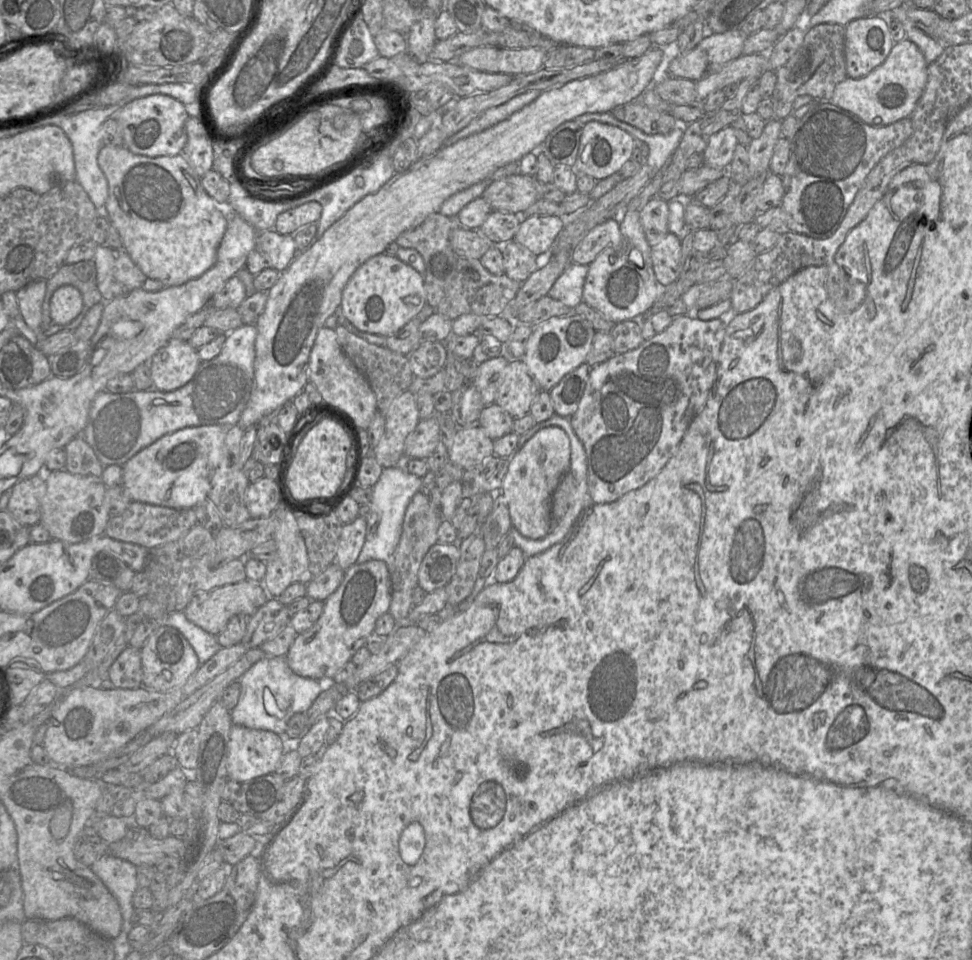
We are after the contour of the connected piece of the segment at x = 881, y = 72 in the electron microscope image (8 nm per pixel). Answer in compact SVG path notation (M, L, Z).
M910 40L895 43L885 61L868 75L854 79L847 77L837 84L831 103L852 112L871 126L886 126L910 118L927 82L928 63Z

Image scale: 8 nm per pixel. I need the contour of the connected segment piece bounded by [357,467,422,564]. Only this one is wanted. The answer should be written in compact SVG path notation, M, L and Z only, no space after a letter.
M399 467L384 468L379 480L372 487L370 509L365 517L366 538L357 558L361 564L369 560L381 560L388 564L400 541L406 509L413 496L420 491L422 478Z

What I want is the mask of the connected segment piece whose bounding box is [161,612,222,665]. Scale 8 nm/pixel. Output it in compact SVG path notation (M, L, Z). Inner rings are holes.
M183 612L170 613L161 625L171 626L180 631L193 647L200 665L211 659L222 647L216 636L190 622Z

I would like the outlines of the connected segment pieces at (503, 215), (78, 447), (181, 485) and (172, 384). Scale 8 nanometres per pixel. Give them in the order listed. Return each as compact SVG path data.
M492 211L479 230L492 245L502 246L514 239L522 219L522 214Z
M81 435L74 437L63 448L66 454L64 469L72 474L101 477L104 465Z
M186 427L159 438L122 465L122 488L132 501L176 509L208 500L212 472L225 457L227 427Z
M172 339L158 350L149 360L153 389L170 392L190 382L201 364L197 350L188 341Z

